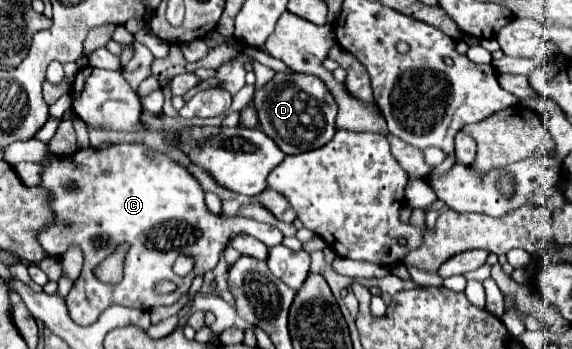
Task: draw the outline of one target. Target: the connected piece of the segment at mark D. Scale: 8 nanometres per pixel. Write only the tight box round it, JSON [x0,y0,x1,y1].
[252,72,338,154]

